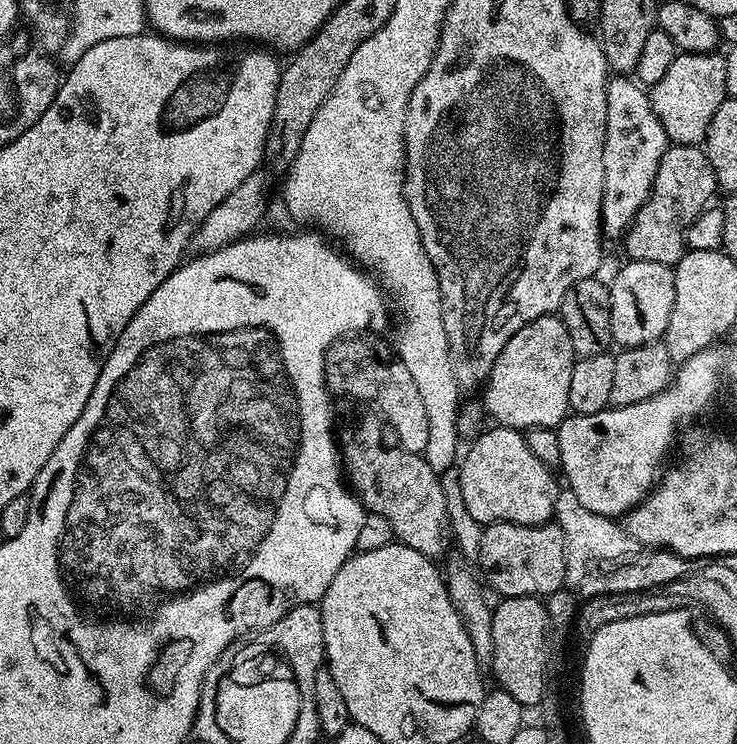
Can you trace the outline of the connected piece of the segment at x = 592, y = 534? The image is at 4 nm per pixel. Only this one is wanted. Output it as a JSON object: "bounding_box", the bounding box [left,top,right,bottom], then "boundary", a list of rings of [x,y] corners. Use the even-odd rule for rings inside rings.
{"bounding_box":[554,490,690,597],"boundary":[[[567,490],[557,491],[554,520],[560,525],[566,546],[571,550],[567,583],[577,597],[661,588],[664,584],[687,576],[690,571],[690,562],[685,556],[641,546],[625,533],[623,527],[616,525],[615,528],[612,525],[615,524],[613,517],[586,510],[586,506],[582,506],[582,502],[578,502],[578,498]]]}

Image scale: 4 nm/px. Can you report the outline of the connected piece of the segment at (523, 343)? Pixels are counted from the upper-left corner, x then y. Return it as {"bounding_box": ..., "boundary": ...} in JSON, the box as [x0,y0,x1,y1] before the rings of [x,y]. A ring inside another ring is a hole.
{"bounding_box":[483,315,578,430],"boundary":[[[559,315],[543,316],[518,330],[494,362],[483,385],[484,408],[497,425],[527,430],[556,428],[569,415],[570,370],[578,357]]]}

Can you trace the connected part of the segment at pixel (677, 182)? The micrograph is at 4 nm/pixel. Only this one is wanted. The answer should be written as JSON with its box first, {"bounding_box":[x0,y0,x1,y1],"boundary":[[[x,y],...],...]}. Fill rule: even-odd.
{"bounding_box":[622,144,718,266],"boundary":[[[691,144],[669,146],[658,166],[650,198],[642,210],[638,210],[635,220],[622,237],[628,251],[627,259],[662,262],[669,266],[677,264],[686,251],[686,230],[713,203],[715,192],[718,192],[718,185],[707,151]]]}

